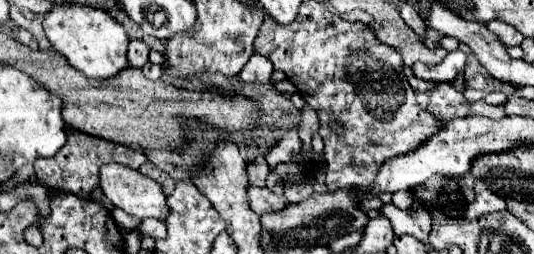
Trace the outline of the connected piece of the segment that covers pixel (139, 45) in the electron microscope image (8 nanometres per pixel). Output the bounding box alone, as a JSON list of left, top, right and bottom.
[128,39,150,67]

